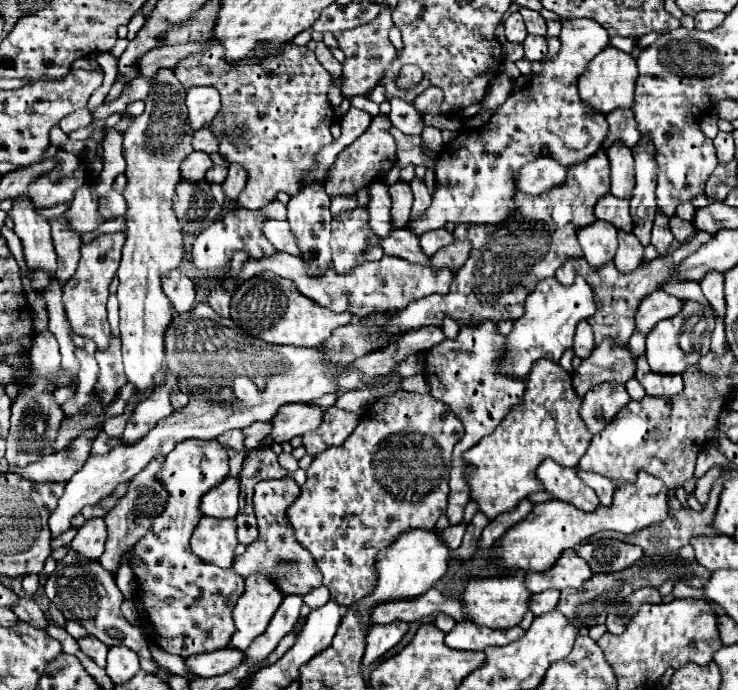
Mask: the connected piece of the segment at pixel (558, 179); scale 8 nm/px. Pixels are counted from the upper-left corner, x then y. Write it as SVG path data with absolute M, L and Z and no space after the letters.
M547 152L537 156L537 160L529 162L525 168L521 168L515 176L517 190L525 194L541 194L547 192L549 188L555 188L557 184L565 182L565 172L569 168L557 164Z

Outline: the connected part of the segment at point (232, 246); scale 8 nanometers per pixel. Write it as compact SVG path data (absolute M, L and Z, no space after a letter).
M233 208L233 210L225 210L223 218L213 220L209 224L209 228L205 228L193 244L193 266L207 272L207 270L221 270L229 266L229 260L233 258L233 254L237 250L243 250L249 254L249 258L261 260L265 256L273 256L277 254L277 250L273 248L273 244L269 244L269 240L265 238L265 234L261 234L261 224L265 222L265 214L263 210L247 210L247 208Z

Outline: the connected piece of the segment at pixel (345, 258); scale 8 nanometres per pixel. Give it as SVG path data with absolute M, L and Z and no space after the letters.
M367 206L355 208L353 212L341 212L341 216L333 218L331 228L333 268L337 272L351 272L367 260L383 258L379 236L369 228Z

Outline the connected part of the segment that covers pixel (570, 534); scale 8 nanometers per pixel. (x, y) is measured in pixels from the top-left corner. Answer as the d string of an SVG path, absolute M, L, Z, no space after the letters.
M641 472L633 484L621 484L615 490L615 498L611 506L599 504L593 512L581 512L573 504L549 500L545 504L537 504L529 516L525 516L519 524L515 524L495 548L495 560L509 568L521 568L531 572L543 572L555 564L563 550L575 548L581 540L601 532L601 530L617 530L623 534L633 534L651 524L663 522L669 514L669 488L661 484L655 476Z

